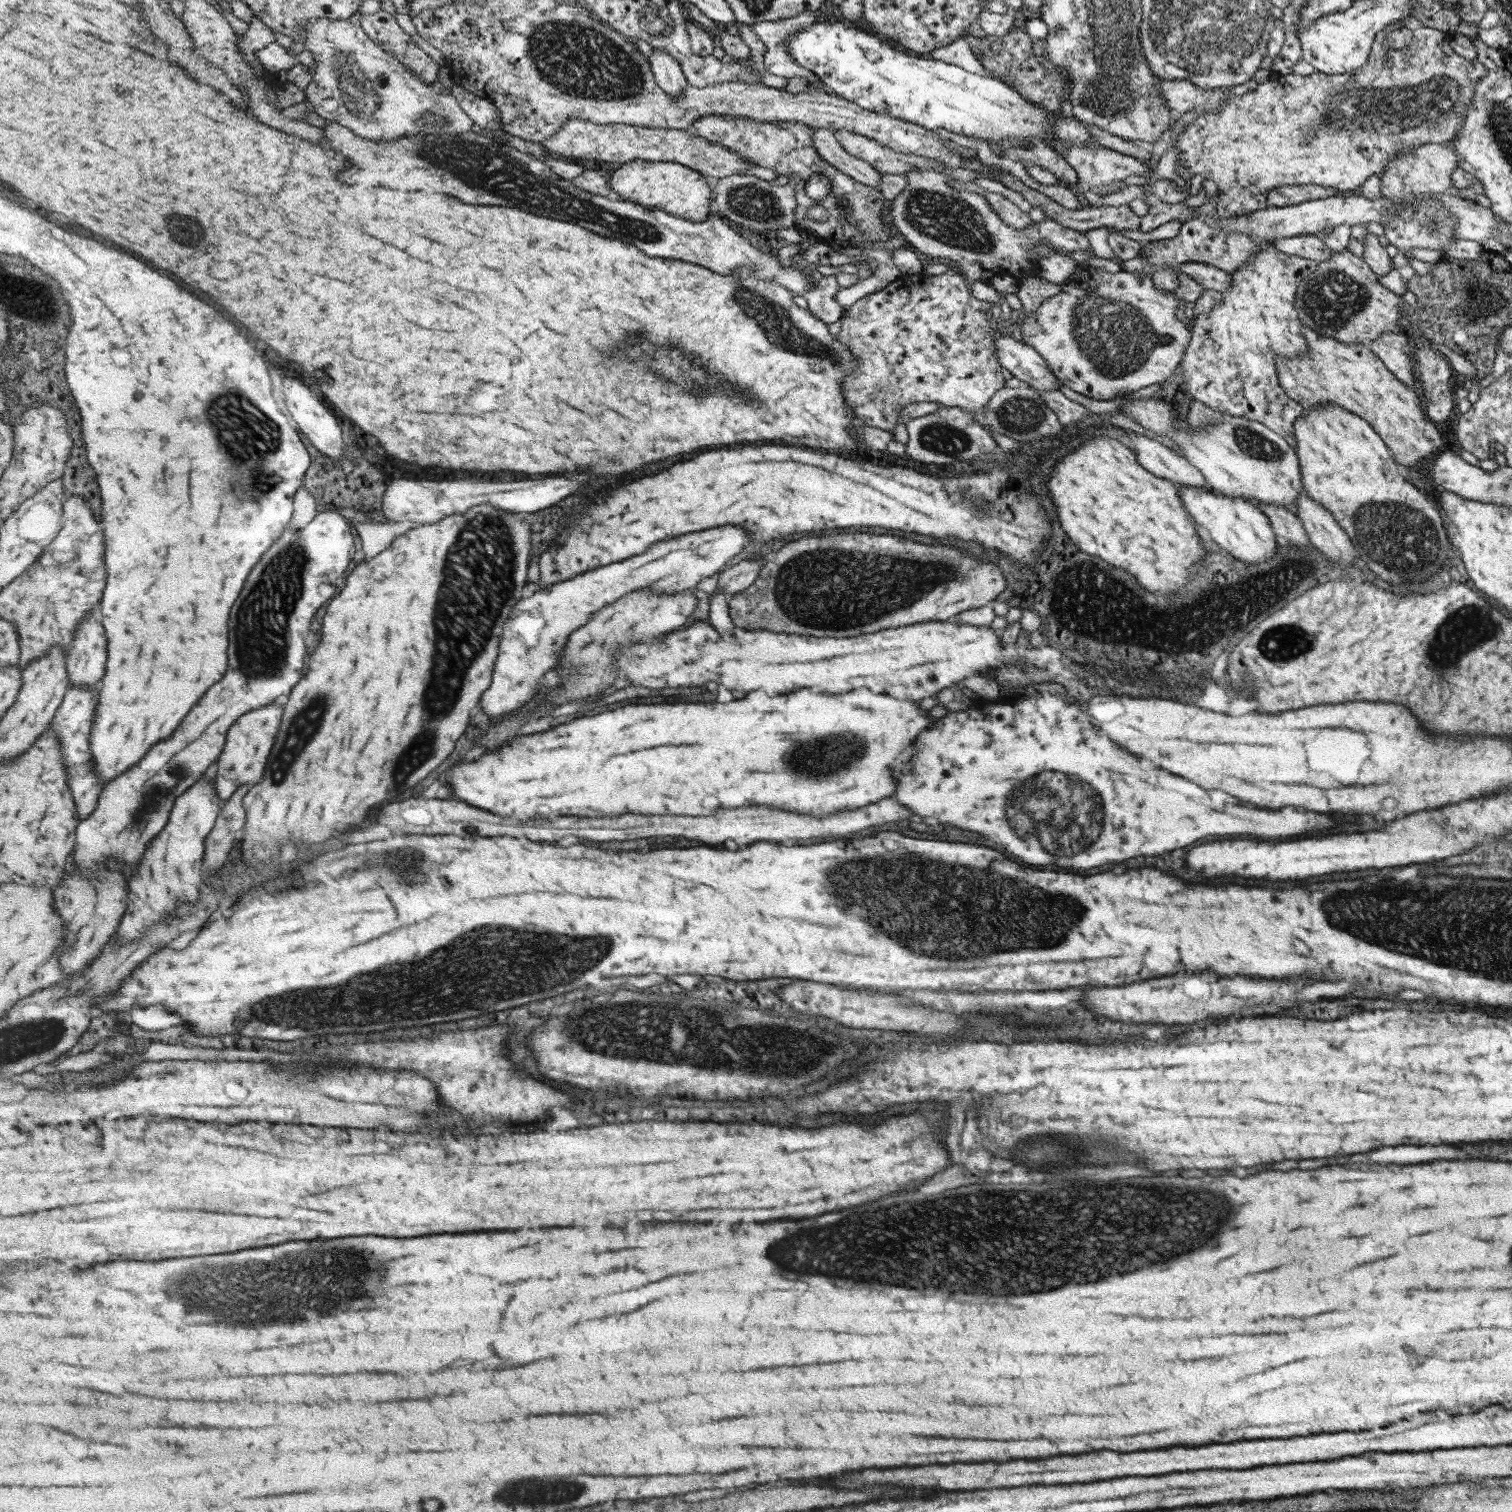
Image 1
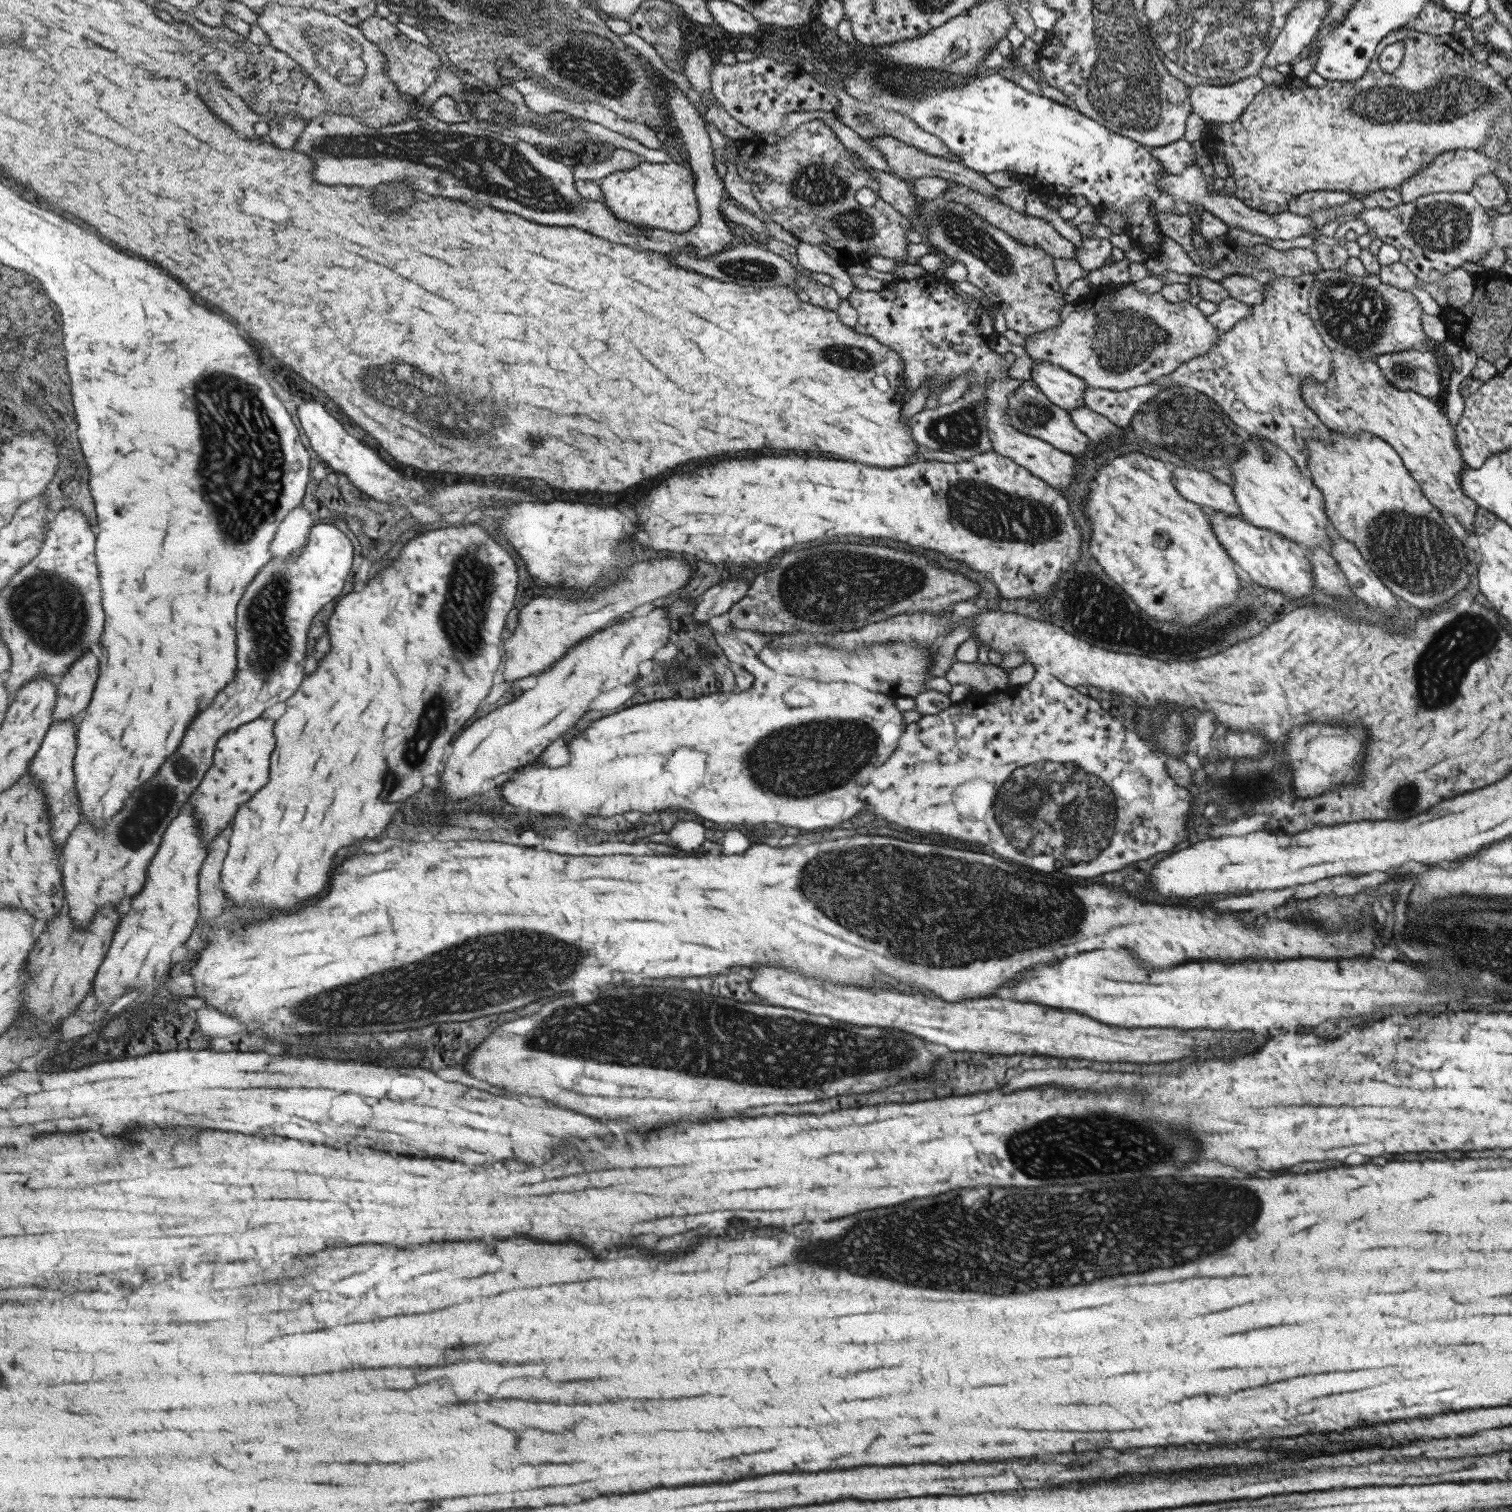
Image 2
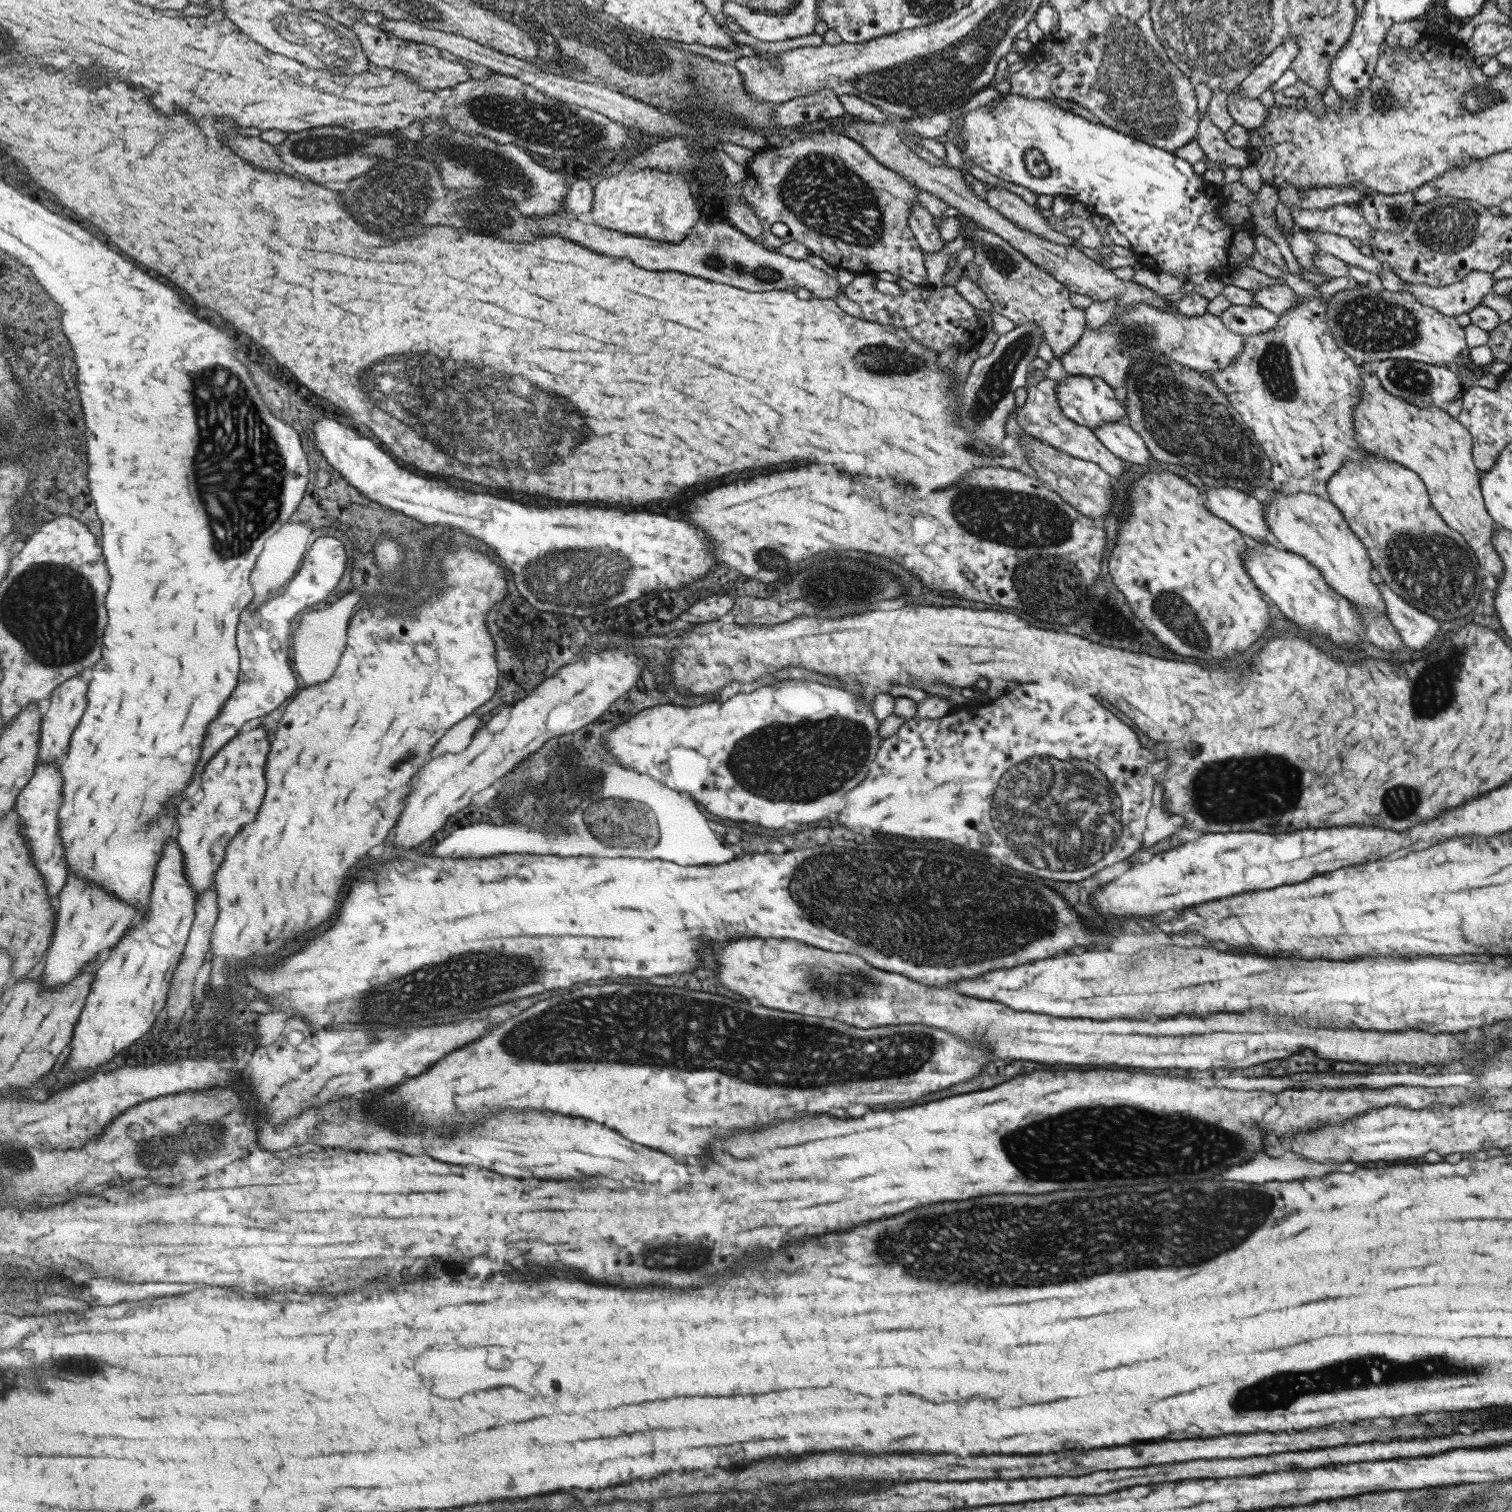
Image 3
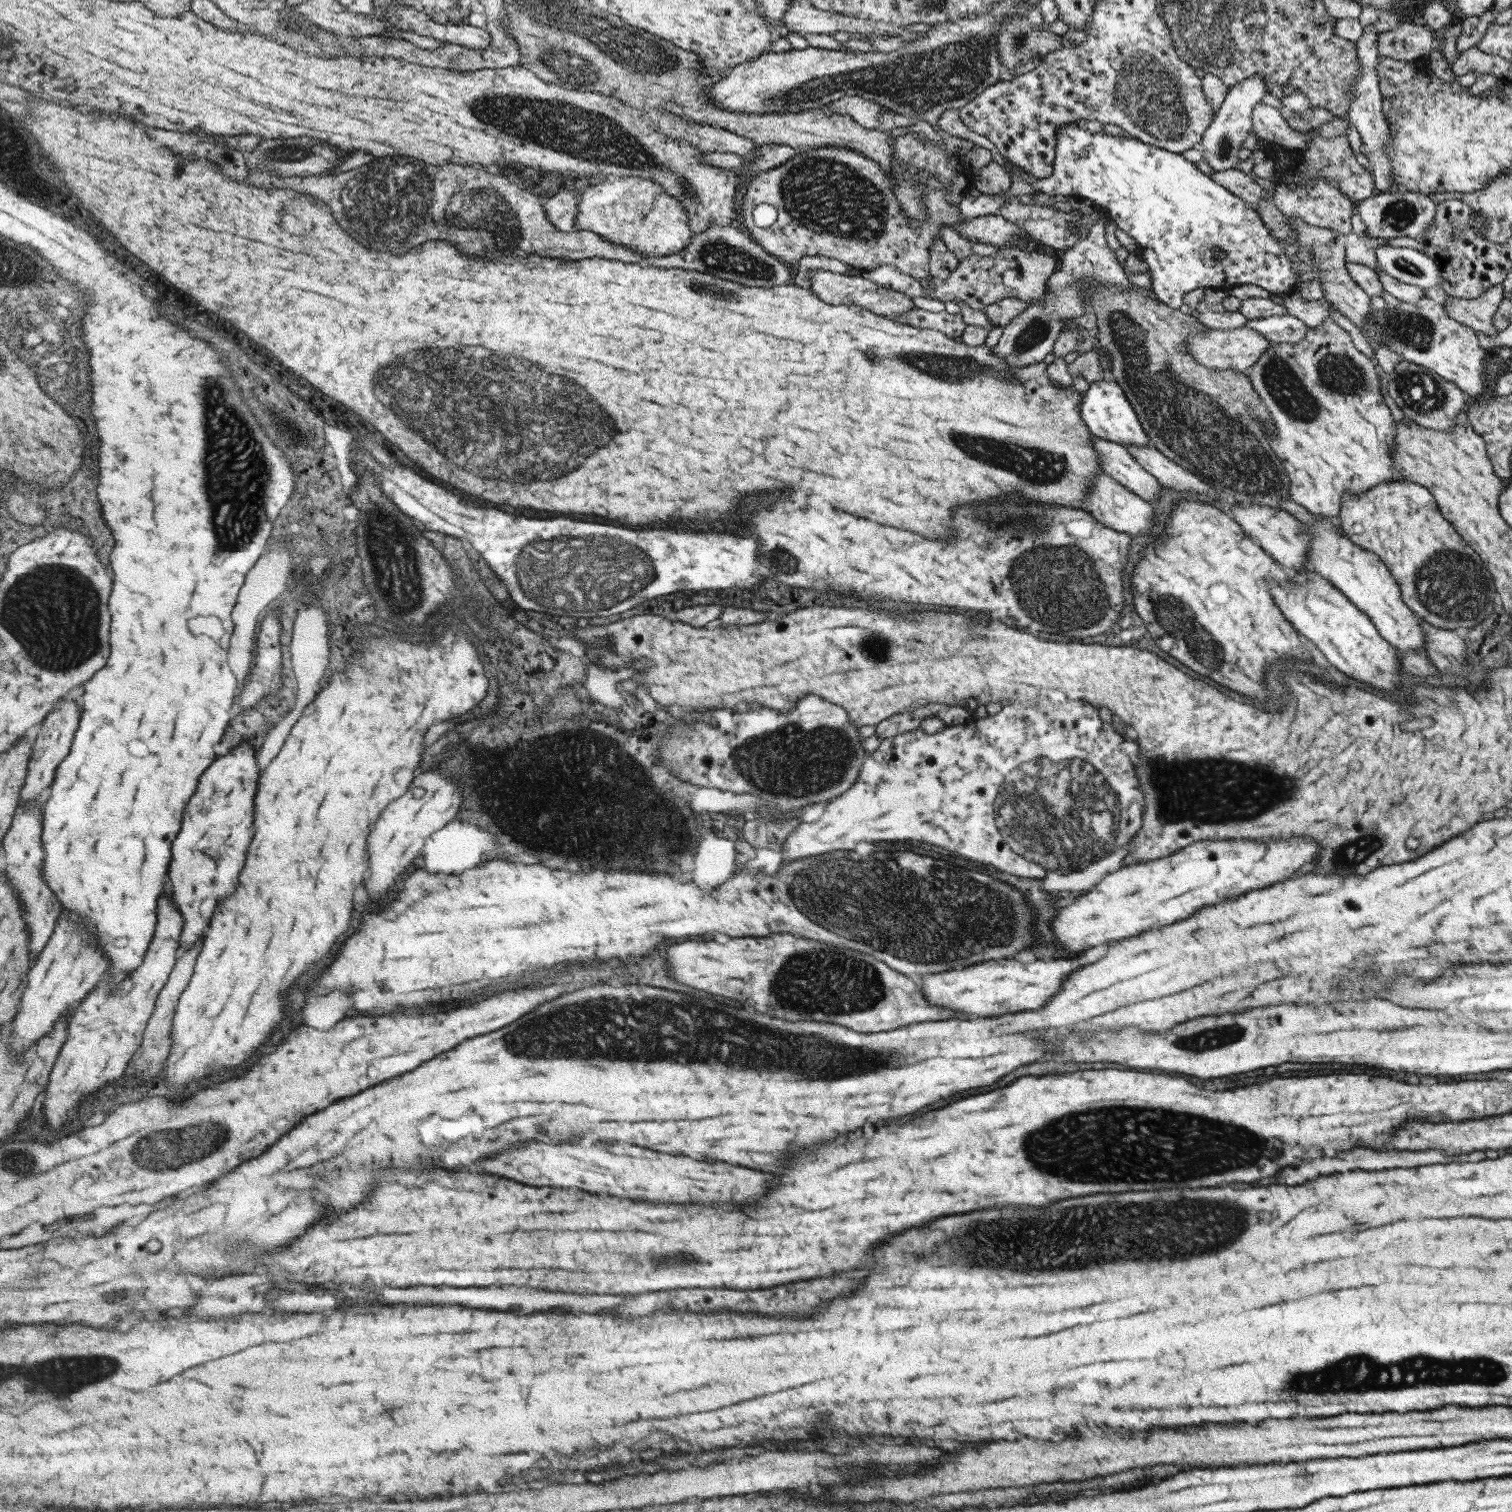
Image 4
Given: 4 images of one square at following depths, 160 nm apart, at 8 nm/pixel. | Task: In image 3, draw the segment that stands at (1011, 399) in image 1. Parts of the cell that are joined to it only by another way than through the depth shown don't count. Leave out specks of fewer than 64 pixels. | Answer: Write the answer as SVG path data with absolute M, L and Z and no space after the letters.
M1043 379L1037 384L1026 388L1026 399L1021 408L1016 409L1016 421L1025 434L1039 439L1062 453L1068 454L1079 460L1086 460L1096 464L1109 477L1119 477L1128 470L1125 461L1111 454L1086 426L1069 420L1055 401L1054 386L1058 380Z

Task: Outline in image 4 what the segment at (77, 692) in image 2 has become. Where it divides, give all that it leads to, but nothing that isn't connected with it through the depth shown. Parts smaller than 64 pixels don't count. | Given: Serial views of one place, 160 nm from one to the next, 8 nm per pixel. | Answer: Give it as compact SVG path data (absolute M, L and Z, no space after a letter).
M61 700L55 708L47 715L42 723L35 739L32 740L33 752L28 766L28 778L22 791L21 803L34 801L41 796L41 792L53 784L58 766L69 756L77 729L80 725L82 710L75 700Z

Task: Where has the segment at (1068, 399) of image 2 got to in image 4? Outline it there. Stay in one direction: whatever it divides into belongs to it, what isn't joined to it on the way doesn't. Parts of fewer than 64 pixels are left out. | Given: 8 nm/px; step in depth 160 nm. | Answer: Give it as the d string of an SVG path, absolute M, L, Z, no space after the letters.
M1109 378L1089 383L1087 390L1081 393L1081 402L1077 406L1079 418L1093 436L1116 442L1121 446L1143 445L1151 447L1148 444L1148 438L1141 430L1135 412L1131 409L1123 393L1117 383Z

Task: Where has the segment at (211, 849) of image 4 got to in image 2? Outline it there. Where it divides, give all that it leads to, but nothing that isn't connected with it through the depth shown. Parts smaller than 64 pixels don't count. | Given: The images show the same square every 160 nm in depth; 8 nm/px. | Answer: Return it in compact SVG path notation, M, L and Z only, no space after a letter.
M259 718L252 720L235 730L227 732L221 737L216 750L213 766L208 770L203 782L196 788L192 798L189 800L196 812L197 820L200 820L203 838L210 849L210 844L217 838L216 836L224 831L239 811L239 807L248 800L251 800L270 779L272 766L272 756L276 750L276 723L269 718Z

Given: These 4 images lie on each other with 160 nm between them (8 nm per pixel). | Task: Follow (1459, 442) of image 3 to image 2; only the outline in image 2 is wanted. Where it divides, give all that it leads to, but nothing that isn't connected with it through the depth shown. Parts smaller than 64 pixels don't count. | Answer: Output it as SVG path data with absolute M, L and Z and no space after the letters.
M1337 350L1331 351L1331 373L1326 382L1305 381L1301 383L1300 393L1303 403L1327 428L1351 436L1358 432L1370 432L1373 436L1381 437L1399 455L1403 466L1419 485L1424 497L1438 512L1453 516L1469 534L1472 532L1474 514L1479 506L1461 492L1461 470L1465 470L1466 466L1453 445L1455 434L1445 416L1443 403L1429 400L1413 391L1395 388L1385 380L1374 360L1361 360Z

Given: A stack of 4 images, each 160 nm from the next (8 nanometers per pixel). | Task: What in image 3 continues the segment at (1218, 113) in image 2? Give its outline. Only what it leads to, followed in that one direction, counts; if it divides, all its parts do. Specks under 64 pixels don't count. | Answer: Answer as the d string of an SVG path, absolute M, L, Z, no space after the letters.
M1233 87L1225 97L1224 106L1231 122L1246 129L1257 128L1263 124L1268 112L1259 99L1240 97L1239 87Z

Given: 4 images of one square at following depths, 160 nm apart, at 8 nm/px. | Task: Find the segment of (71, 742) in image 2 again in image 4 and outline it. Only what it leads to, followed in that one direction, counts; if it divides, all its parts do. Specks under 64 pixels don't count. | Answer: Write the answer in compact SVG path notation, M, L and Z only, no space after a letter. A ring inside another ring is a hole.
M39 799L29 801L28 803L20 803L18 812L14 816L12 827L4 839L4 852L6 858L5 874L14 884L16 891L21 896L22 905L27 912L26 920L29 920L30 949L32 950L32 964L35 966L36 960L48 946L48 942L52 939L53 931L57 926L58 918L64 910L60 898L56 892L50 887L50 884L43 876L46 863L46 848L44 845L44 805ZM25 900L25 902L23 902Z

